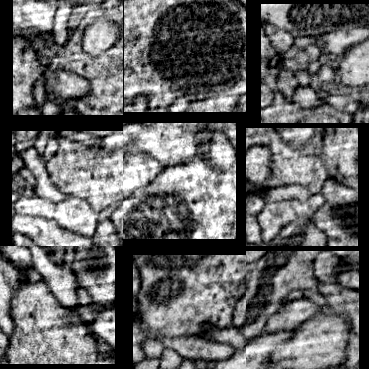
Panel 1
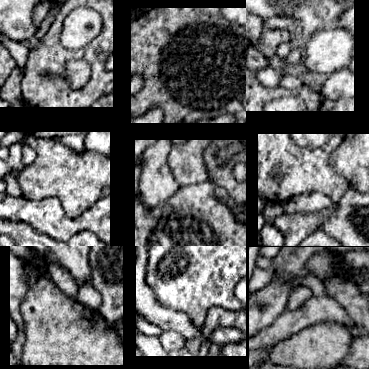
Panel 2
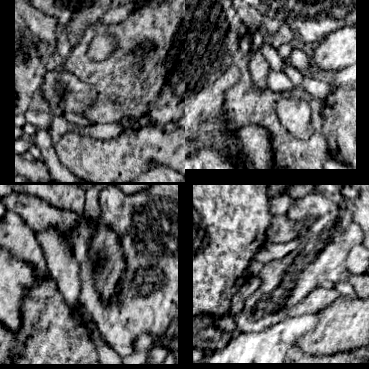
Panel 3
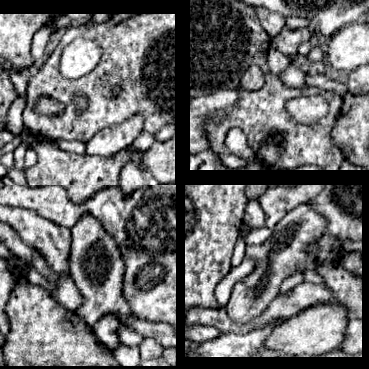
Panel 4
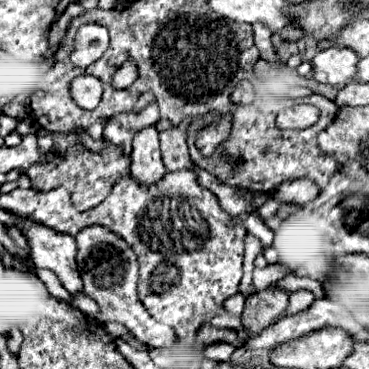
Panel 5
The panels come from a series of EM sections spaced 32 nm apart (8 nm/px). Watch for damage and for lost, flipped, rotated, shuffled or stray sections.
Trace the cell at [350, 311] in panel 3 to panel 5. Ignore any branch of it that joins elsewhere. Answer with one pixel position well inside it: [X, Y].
[324, 349]

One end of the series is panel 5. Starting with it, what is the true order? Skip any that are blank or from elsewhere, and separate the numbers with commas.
5, 2, 4, 1, 3

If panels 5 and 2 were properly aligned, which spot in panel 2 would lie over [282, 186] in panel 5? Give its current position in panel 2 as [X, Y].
[294, 199]

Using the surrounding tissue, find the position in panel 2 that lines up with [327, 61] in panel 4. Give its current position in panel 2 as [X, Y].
[307, 63]

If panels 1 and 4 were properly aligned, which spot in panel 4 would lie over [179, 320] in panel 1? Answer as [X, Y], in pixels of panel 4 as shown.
[161, 308]

